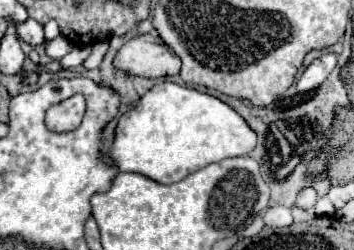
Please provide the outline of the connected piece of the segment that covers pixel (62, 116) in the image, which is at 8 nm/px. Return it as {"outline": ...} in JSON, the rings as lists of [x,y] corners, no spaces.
{"outline":[[[73,94],[73,98],[67,98],[65,102],[59,102],[57,106],[51,106],[45,116],[45,124],[51,132],[63,134],[69,130],[77,130],[81,126],[85,116],[85,98],[81,94]]]}

